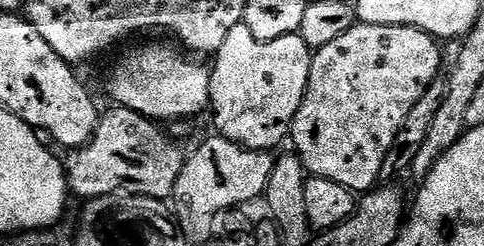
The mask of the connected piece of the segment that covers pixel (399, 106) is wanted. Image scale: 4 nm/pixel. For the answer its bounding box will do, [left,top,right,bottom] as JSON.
[291,23,440,195]

